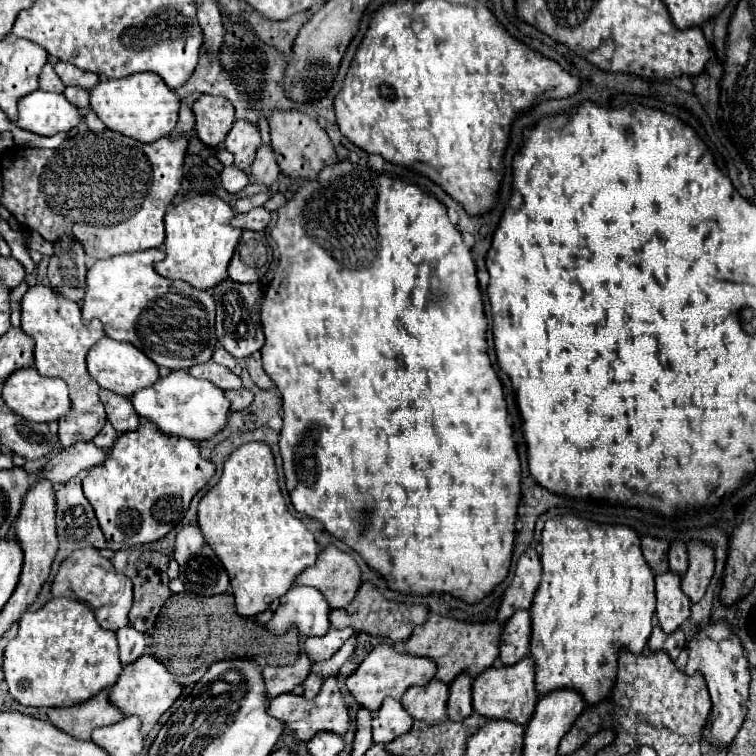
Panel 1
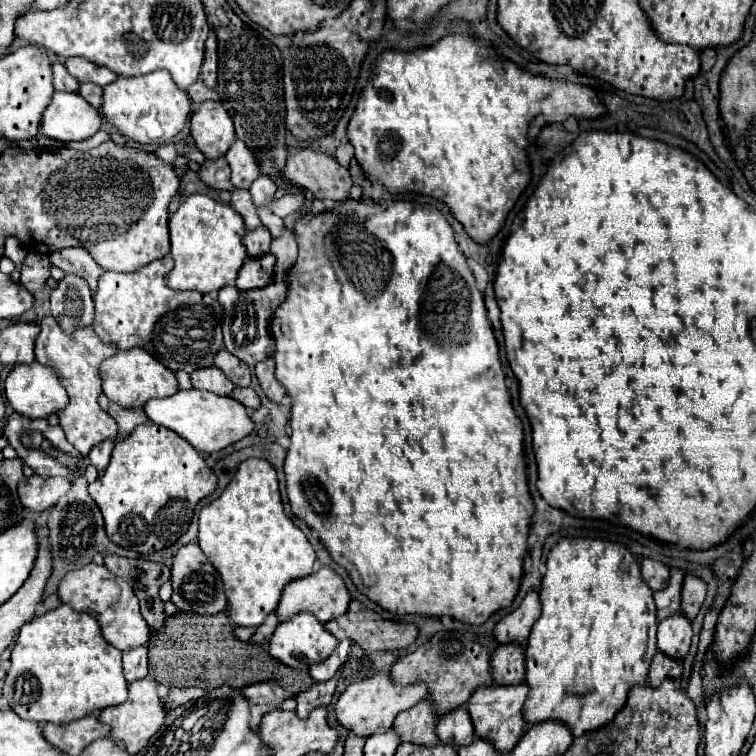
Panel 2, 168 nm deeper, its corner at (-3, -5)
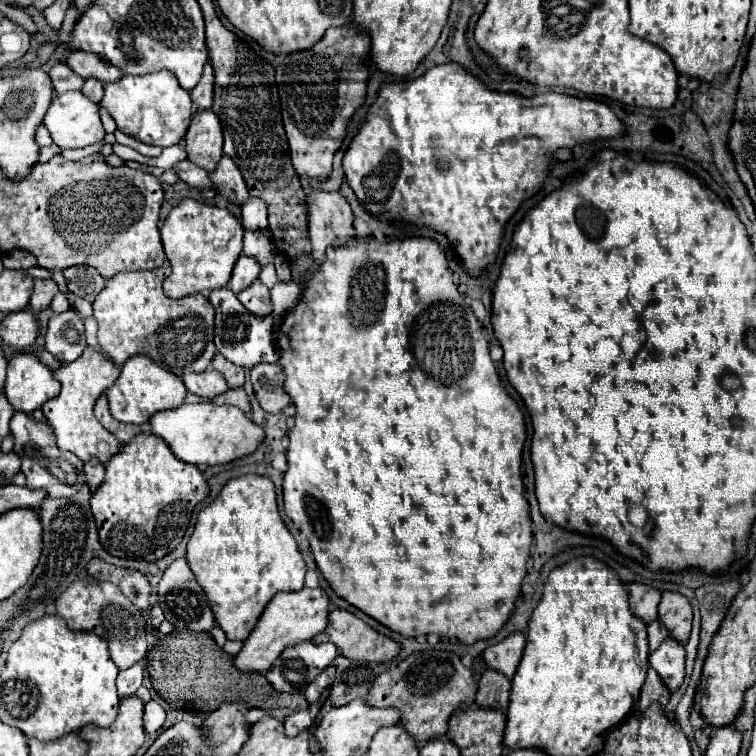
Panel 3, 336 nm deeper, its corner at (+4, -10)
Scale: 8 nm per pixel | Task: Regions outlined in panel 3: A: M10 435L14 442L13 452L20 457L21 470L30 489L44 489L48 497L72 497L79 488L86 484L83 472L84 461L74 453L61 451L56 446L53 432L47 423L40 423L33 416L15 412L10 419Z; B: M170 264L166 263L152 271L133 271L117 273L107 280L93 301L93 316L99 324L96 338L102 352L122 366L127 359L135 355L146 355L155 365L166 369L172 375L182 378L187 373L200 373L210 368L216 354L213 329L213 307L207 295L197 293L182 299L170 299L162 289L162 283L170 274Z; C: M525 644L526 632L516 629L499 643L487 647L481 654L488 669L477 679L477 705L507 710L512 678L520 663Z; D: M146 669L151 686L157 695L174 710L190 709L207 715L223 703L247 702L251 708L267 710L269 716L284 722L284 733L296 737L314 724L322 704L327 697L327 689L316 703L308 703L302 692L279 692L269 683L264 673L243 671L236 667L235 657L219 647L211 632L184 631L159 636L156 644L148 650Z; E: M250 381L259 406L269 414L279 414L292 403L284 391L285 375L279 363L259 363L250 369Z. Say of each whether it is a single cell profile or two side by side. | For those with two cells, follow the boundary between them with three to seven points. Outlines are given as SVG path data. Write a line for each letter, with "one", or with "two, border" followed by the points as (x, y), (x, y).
A: one
B: one
C: two, border (488, 668), (493, 667), (511, 679)
D: two, border (309, 703), (306, 707), (293, 711), (284, 721)
E: one

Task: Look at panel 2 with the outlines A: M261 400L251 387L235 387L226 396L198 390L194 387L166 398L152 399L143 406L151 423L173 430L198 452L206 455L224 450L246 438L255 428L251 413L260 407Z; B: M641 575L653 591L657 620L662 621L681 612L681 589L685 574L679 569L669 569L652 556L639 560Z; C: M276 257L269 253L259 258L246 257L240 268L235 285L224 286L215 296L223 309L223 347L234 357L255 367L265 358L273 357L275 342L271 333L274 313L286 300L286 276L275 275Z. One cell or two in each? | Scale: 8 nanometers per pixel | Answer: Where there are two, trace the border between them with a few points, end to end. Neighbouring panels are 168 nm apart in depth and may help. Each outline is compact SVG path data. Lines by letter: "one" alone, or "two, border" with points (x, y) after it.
A: two, border (228, 396), (236, 399), (250, 413)
B: two, border (671, 569), (668, 583), (662, 589), (653, 592)
C: two, border (276, 276), (264, 287), (241, 290), (234, 286)

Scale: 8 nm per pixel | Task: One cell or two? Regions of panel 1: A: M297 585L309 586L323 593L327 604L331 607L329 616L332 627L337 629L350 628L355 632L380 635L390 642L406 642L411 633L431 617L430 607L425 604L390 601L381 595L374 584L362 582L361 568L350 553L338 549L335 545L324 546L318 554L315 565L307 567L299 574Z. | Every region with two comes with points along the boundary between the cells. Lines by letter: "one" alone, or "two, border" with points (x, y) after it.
A: two, border (362, 582), (348, 605), (331, 609)

